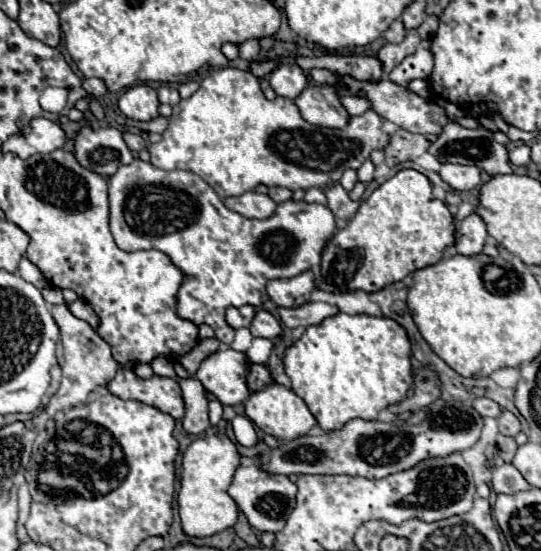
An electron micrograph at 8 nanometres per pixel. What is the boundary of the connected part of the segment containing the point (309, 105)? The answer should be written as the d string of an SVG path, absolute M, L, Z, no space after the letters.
M332 85L306 87L294 99L294 103L300 109L302 117L318 127L342 129L350 117L340 105L340 97Z

